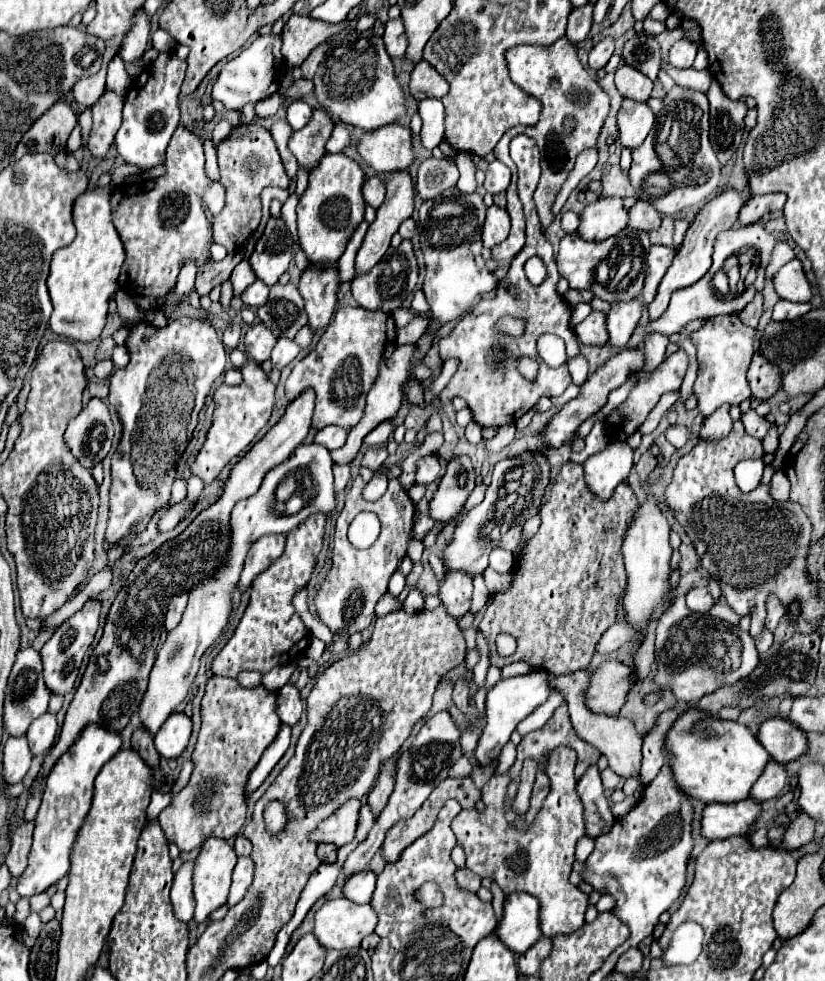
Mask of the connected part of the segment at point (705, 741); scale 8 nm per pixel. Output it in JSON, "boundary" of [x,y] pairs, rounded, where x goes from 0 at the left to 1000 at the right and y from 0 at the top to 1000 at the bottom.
{"boundary":[[[834,719],[834,723],[817,735],[807,747],[805,764],[817,788],[819,802],[841,814],[853,819],[892,819],[909,810],[912,800],[924,790],[928,776],[933,774],[919,753],[897,737],[878,735],[870,731],[853,731],[851,723]]]}

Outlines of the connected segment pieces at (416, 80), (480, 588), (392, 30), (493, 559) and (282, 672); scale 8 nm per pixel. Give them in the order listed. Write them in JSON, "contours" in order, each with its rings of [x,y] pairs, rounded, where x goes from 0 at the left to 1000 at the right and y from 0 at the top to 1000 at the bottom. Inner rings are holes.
{"contours":[[[[509,62],[497,74],[497,97],[504,103],[519,101],[519,99],[536,101],[543,95],[543,89],[545,89],[543,83],[533,78],[533,74],[526,72],[526,68],[519,66],[516,62]]],[[[577,588],[575,590],[575,607],[572,607],[572,619],[570,619],[570,623],[579,625],[589,617],[592,609],[594,609],[594,604],[592,604],[592,600],[587,596],[587,588]]],[[[473,19],[468,23],[468,50],[473,54],[473,58],[490,58],[492,54],[492,46],[495,46],[495,38],[487,25],[487,19]]],[[[599,560],[594,564],[594,578],[604,584],[616,584],[623,576],[623,566],[613,564],[611,560]]],[[[344,678],[342,682],[330,682],[327,686],[318,688],[318,698],[325,704],[339,704],[352,694],[354,684],[356,684],[356,678]]]]}

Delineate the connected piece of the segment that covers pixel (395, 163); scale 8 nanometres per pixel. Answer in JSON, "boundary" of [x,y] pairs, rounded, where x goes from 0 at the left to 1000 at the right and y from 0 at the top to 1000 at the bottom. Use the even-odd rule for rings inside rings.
{"boundary":[[[485,125],[444,134],[432,146],[432,152],[456,176],[473,176],[482,172],[495,174],[502,164],[497,131]]]}

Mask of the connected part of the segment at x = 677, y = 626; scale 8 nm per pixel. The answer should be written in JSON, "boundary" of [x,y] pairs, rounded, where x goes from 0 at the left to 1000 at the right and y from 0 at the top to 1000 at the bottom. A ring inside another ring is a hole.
{"boundary":[[[824,607],[798,633],[795,674],[795,696],[802,702],[815,702],[819,713],[827,713],[829,717],[844,717],[865,702],[904,690],[919,678],[919,664],[907,643],[865,631],[858,625],[836,623]]]}

